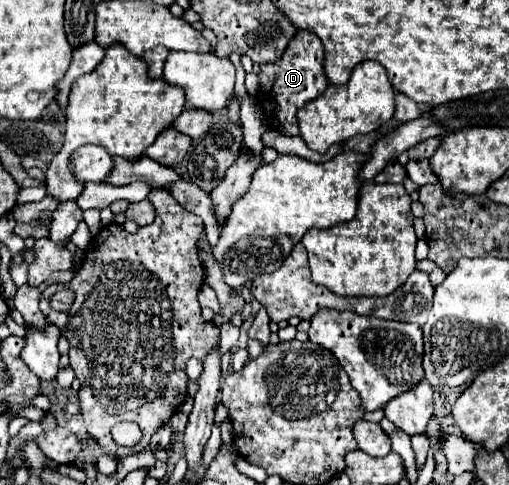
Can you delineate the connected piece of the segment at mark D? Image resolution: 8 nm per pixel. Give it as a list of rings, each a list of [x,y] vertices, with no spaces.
[[[297,31],[297,35],[291,39],[289,49],[285,51],[283,59],[279,63],[261,65],[261,85],[273,85],[273,129],[285,135],[299,135],[297,127],[297,111],[317,95],[321,95],[329,81],[325,75],[325,51],[319,41],[319,37],[311,31]]]

